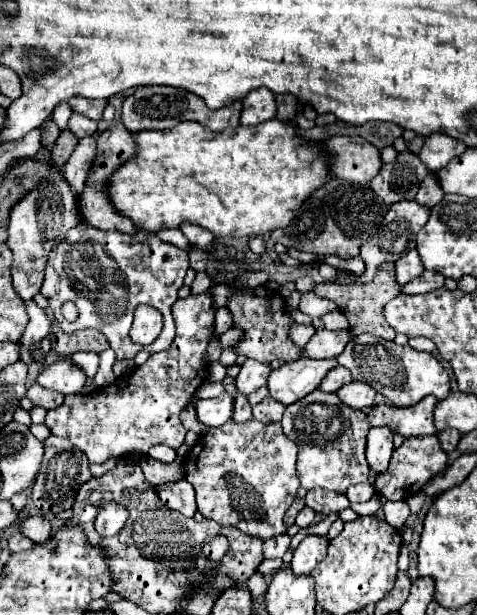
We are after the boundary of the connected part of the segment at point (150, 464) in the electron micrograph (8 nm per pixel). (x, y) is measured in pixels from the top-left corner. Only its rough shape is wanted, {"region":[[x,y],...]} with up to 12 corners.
{"region":[[145,457],[141,469],[153,487],[183,479],[183,461]]}

